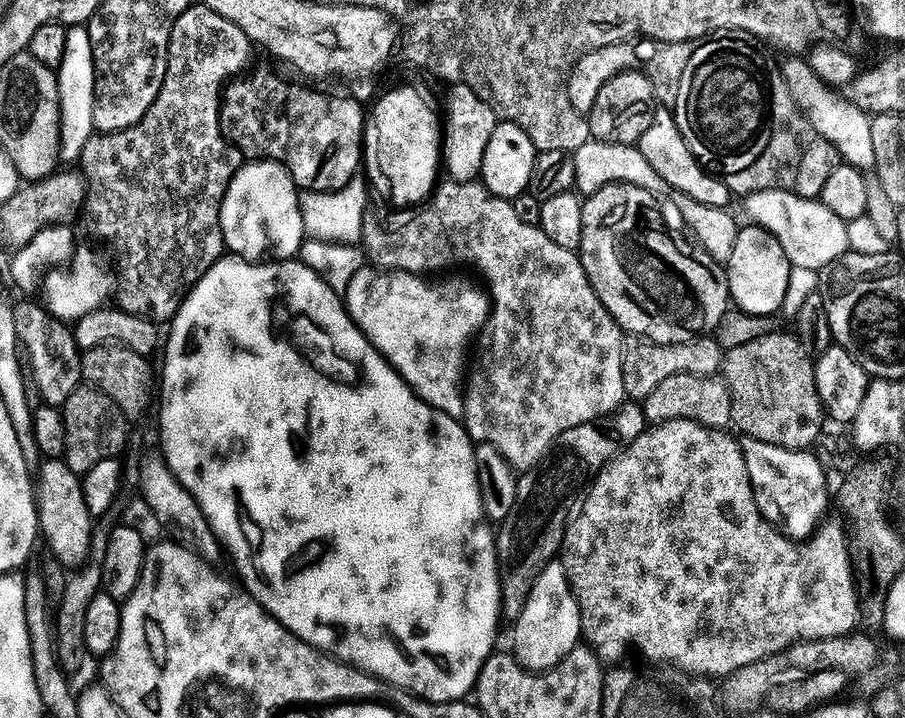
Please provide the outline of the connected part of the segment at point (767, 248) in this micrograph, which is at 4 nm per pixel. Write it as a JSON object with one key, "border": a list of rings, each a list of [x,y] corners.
{"border":[[[747,225],[738,234],[733,254],[726,266],[729,297],[735,307],[752,316],[777,315],[786,298],[791,265],[781,242],[759,225]]]}

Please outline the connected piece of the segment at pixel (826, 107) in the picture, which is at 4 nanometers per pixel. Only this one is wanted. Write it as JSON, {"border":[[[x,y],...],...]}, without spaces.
{"border":[[[807,59],[790,61],[784,68],[782,80],[792,92],[792,99],[800,105],[801,112],[816,127],[818,134],[822,134],[837,148],[837,155],[845,163],[865,174],[876,170],[877,151],[874,149],[873,132],[868,132],[872,125],[868,113],[845,100],[839,91],[820,80]]]}

